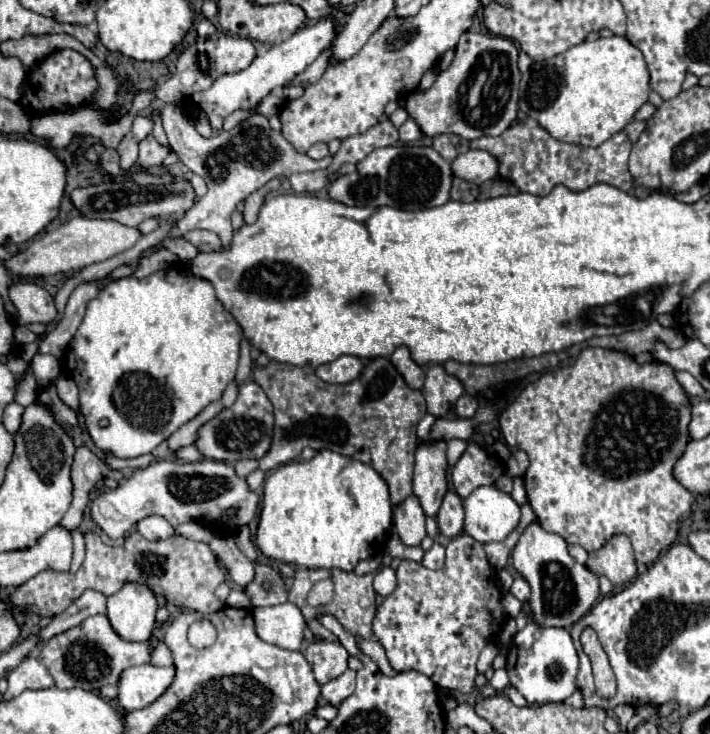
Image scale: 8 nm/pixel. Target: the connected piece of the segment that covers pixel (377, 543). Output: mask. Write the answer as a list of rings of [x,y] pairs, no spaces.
[[[320,450],[308,462],[290,462],[268,474],[256,546],[274,560],[304,568],[354,570],[360,560],[380,554],[392,528],[386,480],[350,456]]]

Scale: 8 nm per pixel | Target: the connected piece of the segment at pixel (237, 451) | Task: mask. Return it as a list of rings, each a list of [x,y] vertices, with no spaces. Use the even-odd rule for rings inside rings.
[[[244,382],[240,386],[240,394],[236,402],[214,416],[198,430],[198,440],[194,446],[204,458],[222,460],[222,462],[238,462],[244,458],[262,458],[272,442],[272,406],[270,406],[270,434],[268,434],[268,398],[264,390],[256,382]]]

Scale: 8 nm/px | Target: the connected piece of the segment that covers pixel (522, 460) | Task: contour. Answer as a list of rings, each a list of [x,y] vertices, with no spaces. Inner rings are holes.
[[[516,450],[512,456],[510,456],[510,460],[506,462],[506,474],[508,476],[524,476],[524,472],[526,472],[526,468],[528,468],[528,456],[526,456],[526,452],[522,452],[522,450]]]

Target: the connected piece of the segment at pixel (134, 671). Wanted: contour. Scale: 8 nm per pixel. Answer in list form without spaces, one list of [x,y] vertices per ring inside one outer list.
[[[142,664],[142,666],[132,666],[126,668],[118,680],[118,704],[130,712],[130,710],[140,710],[146,708],[148,704],[152,704],[160,694],[164,694],[164,690],[172,684],[174,680],[174,668],[158,668],[152,664]]]

